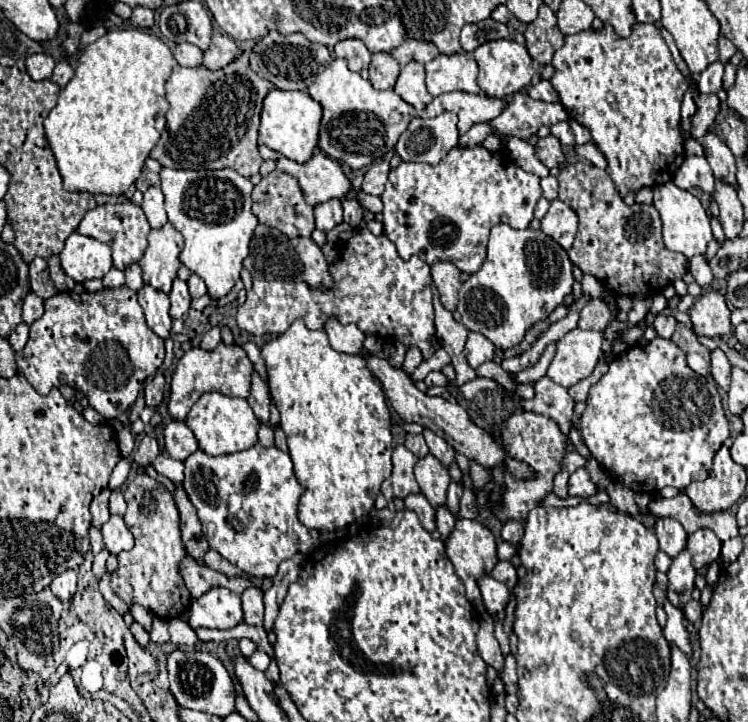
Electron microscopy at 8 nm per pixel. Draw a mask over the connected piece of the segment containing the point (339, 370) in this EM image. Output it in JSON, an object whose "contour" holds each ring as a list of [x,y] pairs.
{"contour":[[[296,320],[282,336],[274,338],[272,342],[264,344],[262,348],[262,358],[266,362],[266,368],[268,368],[268,380],[270,380],[270,394],[280,410],[280,426],[282,430],[286,432],[286,438],[288,438],[288,454],[292,458],[292,464],[294,464],[294,474],[298,478],[298,482],[306,488],[304,494],[300,496],[300,502],[298,502],[298,518],[300,522],[306,526],[306,528],[314,528],[318,532],[334,532],[338,528],[344,528],[348,524],[352,524],[356,518],[364,516],[370,512],[370,508],[374,506],[374,500],[380,492],[380,484],[390,476],[392,472],[392,434],[391,434],[391,415],[387,405],[386,398],[384,398],[384,392],[382,388],[374,382],[370,370],[366,368],[366,356],[368,352],[362,350],[360,354],[342,354],[342,352],[336,352],[332,350],[330,342],[328,342],[328,336],[324,330],[308,330],[304,326],[304,320]]]}

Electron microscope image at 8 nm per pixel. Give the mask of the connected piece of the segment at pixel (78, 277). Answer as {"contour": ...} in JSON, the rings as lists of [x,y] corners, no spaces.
{"contour":[[[72,232],[60,252],[60,266],[74,282],[104,278],[112,268],[112,250],[96,238]]]}

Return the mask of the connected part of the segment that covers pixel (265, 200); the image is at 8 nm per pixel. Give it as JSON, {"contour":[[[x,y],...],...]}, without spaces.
{"contour":[[[274,170],[274,172],[268,174],[266,178],[262,178],[260,184],[254,186],[252,200],[254,200],[252,212],[256,214],[256,218],[258,218],[262,224],[268,224],[268,226],[278,228],[278,230],[280,230],[282,234],[286,234],[288,238],[310,236],[310,234],[312,234],[312,230],[314,230],[314,212],[312,212],[312,206],[306,204],[302,190],[300,190],[298,182],[296,182],[292,176]]]}

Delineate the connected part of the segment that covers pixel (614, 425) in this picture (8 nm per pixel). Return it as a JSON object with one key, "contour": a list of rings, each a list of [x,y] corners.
{"contour":[[[654,338],[652,342],[648,342],[644,346],[632,346],[622,356],[616,356],[612,360],[612,364],[608,366],[608,372],[590,388],[590,394],[588,394],[588,400],[586,400],[586,410],[582,414],[582,438],[584,438],[590,454],[604,466],[604,470],[610,474],[612,480],[628,486],[630,490],[638,490],[638,492],[658,492],[664,486],[674,486],[678,490],[684,490],[692,480],[706,480],[710,470],[712,470],[712,458],[714,458],[714,454],[718,452],[718,448],[724,444],[724,440],[728,436],[730,436],[728,420],[726,420],[726,414],[724,414],[716,384],[706,376],[696,374],[686,364],[686,354],[672,340],[666,340],[666,338]]]}

